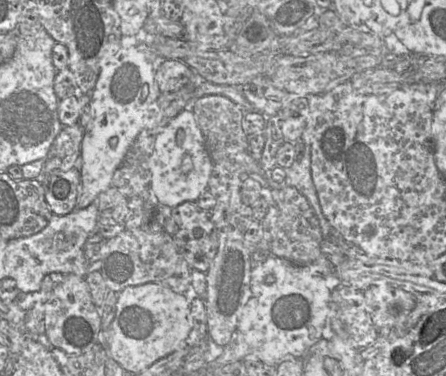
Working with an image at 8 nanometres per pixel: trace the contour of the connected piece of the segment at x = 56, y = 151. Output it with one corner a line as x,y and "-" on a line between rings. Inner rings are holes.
78,124
63,126
46,157
43,159
43,175
53,170
68,171
80,155
84,129

